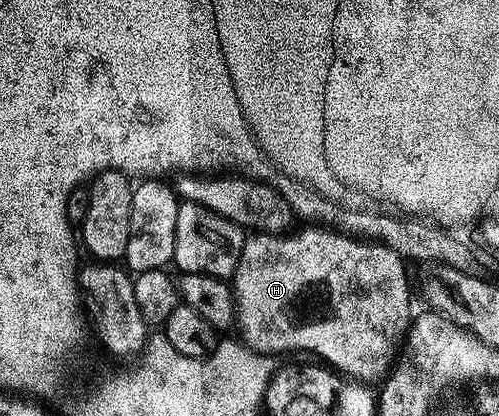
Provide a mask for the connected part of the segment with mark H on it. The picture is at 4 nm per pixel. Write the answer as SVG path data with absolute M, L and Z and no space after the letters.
M307 225L304 231L299 231L296 235L291 234L251 233L243 240L243 252L233 276L237 323L240 328L243 326L244 336L242 335L242 338L254 351L266 353L272 357L279 357L282 351L308 351L311 355L320 355L324 359L320 359L324 364L330 365L336 372L352 377L354 380L382 380L396 362L413 322L413 310L411 311L413 287L412 284L411 287L407 284L407 271L403 268L405 266L404 258L382 241L368 241L366 238L356 237L354 234L344 233L339 229L328 229L323 225Z

